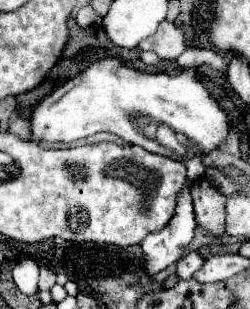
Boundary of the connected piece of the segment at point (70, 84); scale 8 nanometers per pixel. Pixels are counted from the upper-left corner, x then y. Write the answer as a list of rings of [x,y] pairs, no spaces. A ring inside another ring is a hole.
[[[117,58],[93,62],[75,78],[55,88],[31,110],[29,124],[33,142],[77,142],[99,132],[111,132],[129,144],[137,144],[153,154],[175,158],[183,164],[195,156],[205,156],[229,134],[225,112],[219,108],[209,90],[195,80],[195,70],[183,70],[179,76],[167,76],[161,72],[147,74],[129,68]],[[135,116],[147,116],[157,124],[169,126],[179,140],[179,148],[169,150],[155,138],[147,138],[133,124]]]

